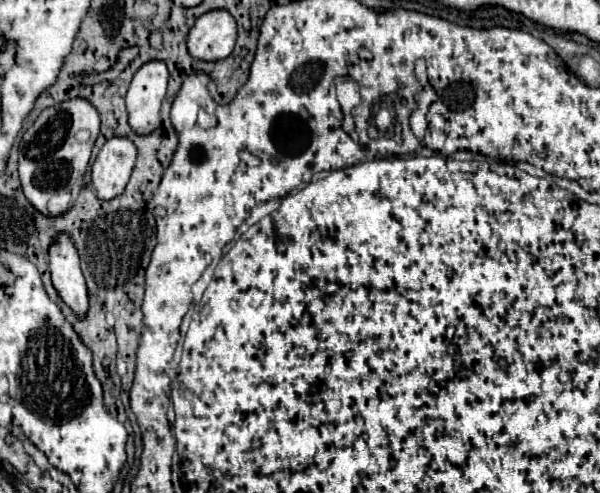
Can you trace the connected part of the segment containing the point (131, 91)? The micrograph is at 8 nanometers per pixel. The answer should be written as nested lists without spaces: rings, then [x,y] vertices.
[[[160,60],[146,62],[132,78],[126,94],[128,124],[136,134],[150,134],[160,126],[160,104],[166,96],[168,68]]]

